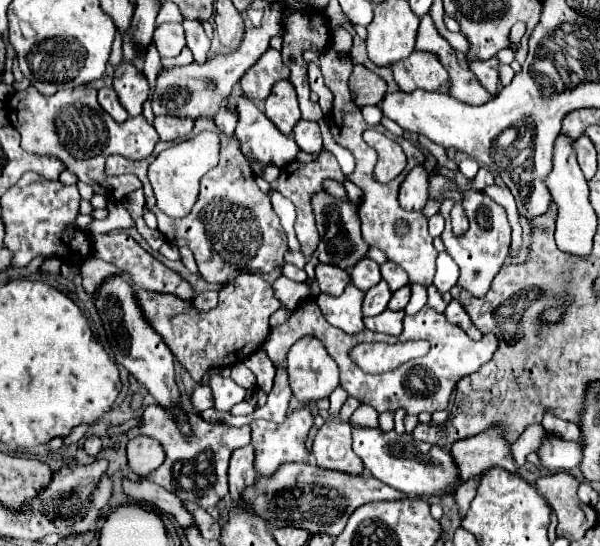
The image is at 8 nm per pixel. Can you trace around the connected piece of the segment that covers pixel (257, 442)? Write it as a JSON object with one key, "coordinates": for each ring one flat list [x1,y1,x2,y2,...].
{"coordinates":[[296,409,288,415,288,419,282,425,256,419,250,423,252,429,252,447,254,447,254,469,258,477,270,477,278,471,282,463,294,463,294,461,308,461,310,451,306,449,306,437,312,427,312,411,310,409]]}

